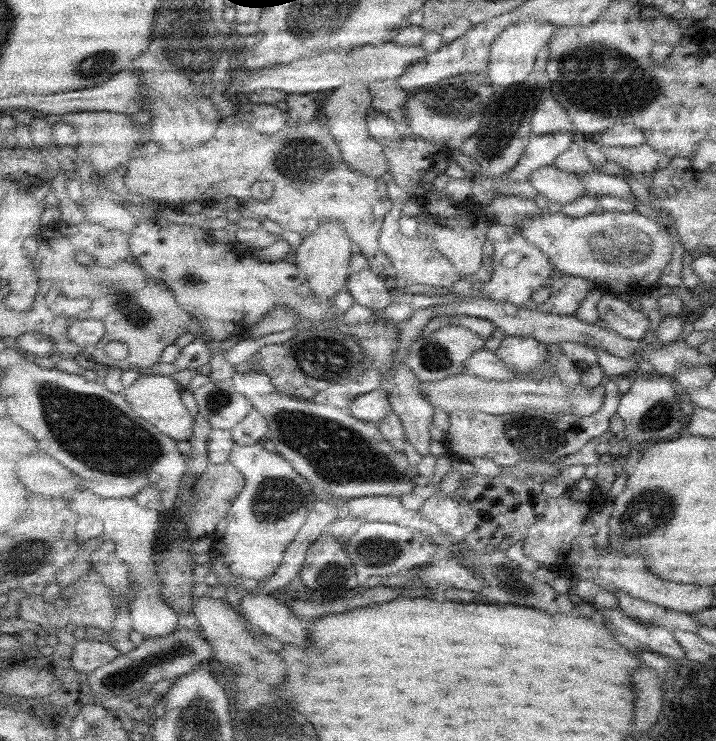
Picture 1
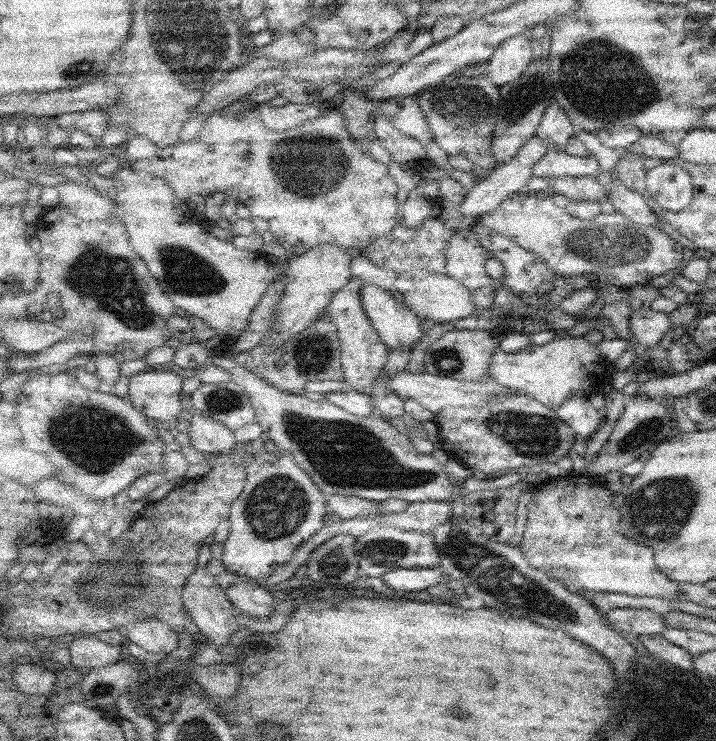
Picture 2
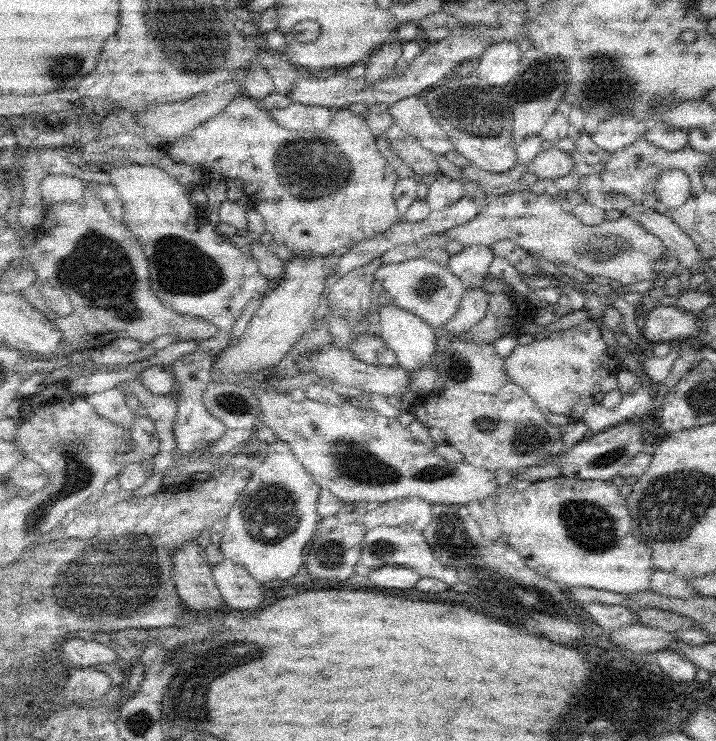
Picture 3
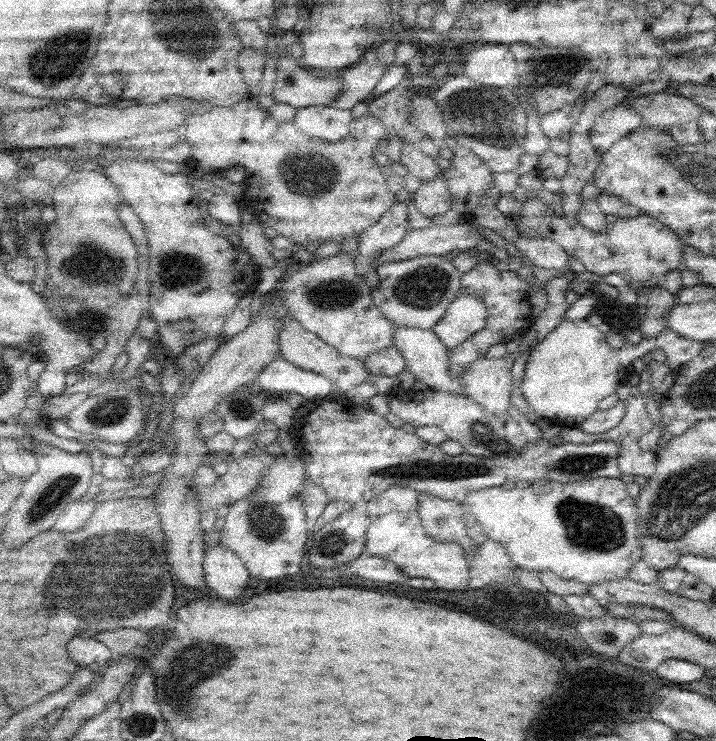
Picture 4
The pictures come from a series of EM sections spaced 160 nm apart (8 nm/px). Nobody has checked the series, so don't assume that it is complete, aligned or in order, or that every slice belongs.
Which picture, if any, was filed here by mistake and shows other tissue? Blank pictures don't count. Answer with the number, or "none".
none

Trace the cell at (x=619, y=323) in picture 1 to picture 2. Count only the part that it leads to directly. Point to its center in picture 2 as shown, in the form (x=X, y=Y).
(x=648, y=327)

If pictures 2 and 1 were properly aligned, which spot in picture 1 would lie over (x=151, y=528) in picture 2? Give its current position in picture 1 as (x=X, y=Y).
(x=151, y=528)

